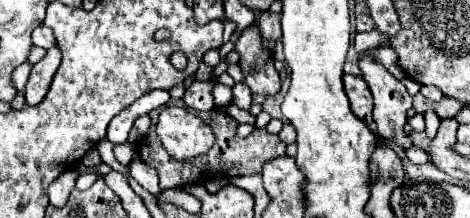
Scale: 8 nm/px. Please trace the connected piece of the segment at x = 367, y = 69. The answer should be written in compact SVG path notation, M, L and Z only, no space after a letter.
M376 49L366 51L366 55L360 57L358 65L360 65L360 71L362 71L364 81L368 83L370 91L374 95L374 123L376 123L376 131L378 131L378 135L382 135L386 139L392 139L400 147L408 149L408 147L412 147L412 141L404 133L404 125L406 125L406 111L412 107L412 95L406 91L406 87L404 87L402 81L398 81L392 73L388 73L384 65L378 65L374 61L374 57L370 55L372 51L376 51Z

